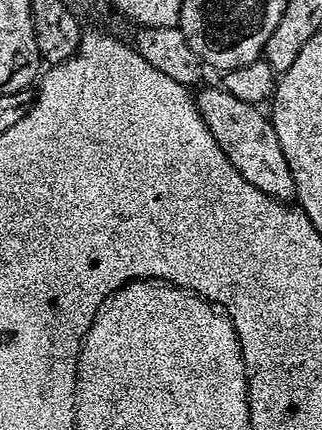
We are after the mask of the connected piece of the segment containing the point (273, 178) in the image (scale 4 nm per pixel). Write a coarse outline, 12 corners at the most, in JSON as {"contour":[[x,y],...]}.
{"contour":[[221,85],[198,113],[252,188],[296,195],[273,121]]}

